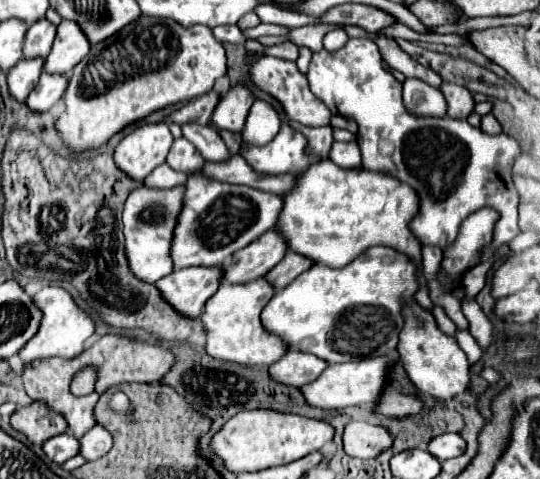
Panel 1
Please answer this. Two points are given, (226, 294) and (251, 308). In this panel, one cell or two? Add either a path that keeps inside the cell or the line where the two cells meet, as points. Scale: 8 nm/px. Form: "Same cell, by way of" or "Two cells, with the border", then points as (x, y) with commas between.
Same cell, by way of (239, 300)

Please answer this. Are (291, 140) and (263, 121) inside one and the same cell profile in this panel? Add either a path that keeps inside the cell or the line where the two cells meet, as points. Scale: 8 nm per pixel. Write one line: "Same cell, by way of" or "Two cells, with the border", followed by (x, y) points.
Two cells, with the border (242, 144), (266, 145), (277, 135), (282, 123)

